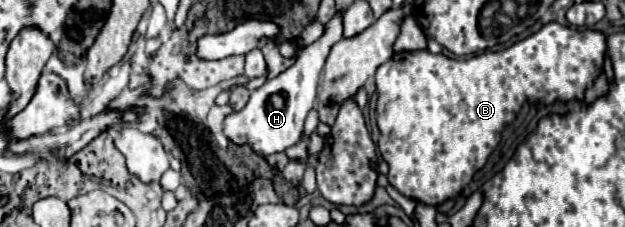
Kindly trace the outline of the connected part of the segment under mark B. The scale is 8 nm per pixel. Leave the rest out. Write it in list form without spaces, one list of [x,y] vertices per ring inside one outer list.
[[[547,23],[537,33],[503,51],[485,51],[469,59],[449,59],[431,51],[401,51],[383,63],[375,73],[377,93],[376,121],[381,137],[377,148],[389,165],[389,183],[405,197],[441,205],[457,197],[487,163],[491,151],[499,145],[505,125],[511,123],[525,100],[542,105],[555,101],[583,101],[585,89],[593,85],[603,69],[607,39],[601,31],[579,31],[575,27]]]

